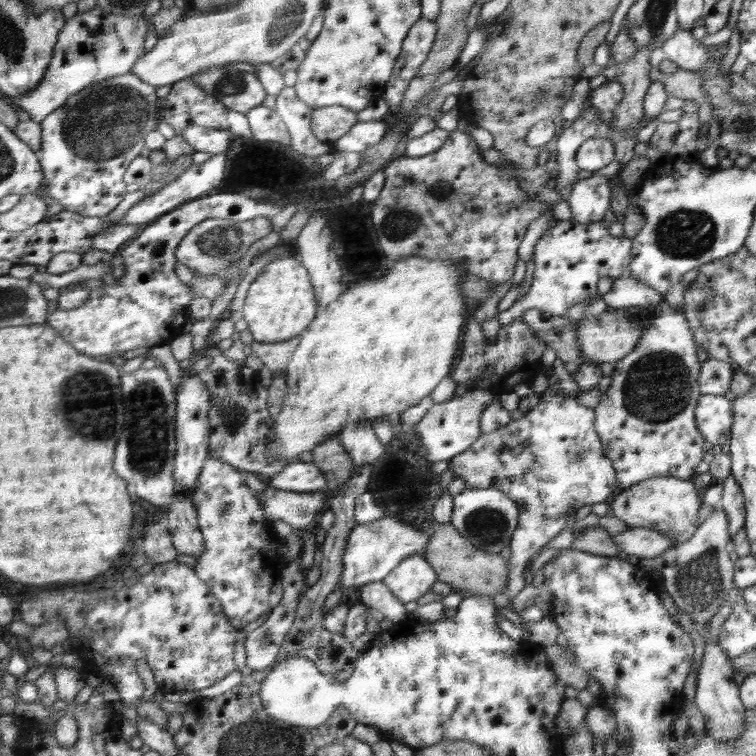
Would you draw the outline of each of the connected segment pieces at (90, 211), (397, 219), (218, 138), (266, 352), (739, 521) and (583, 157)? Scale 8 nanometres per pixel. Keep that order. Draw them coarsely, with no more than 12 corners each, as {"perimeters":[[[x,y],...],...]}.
{"perimeters":[[[94,83],[41,122],[45,197],[106,217],[158,130],[158,86]],[[454,129],[402,154],[371,219],[394,262],[454,259],[513,277],[520,243],[565,197],[530,198]],[[189,126],[184,132],[194,151],[224,153],[230,131]],[[248,330],[240,340],[270,371],[284,374],[301,336],[257,342]],[[732,474],[721,483],[719,506],[730,537],[745,528],[744,498]],[[589,138],[576,151],[582,174],[614,162],[607,138]]]}

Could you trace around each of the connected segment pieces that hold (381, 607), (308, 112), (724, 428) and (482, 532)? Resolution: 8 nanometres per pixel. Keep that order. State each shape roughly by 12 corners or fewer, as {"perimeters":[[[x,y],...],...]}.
{"perimeters":[[[384,581],[359,588],[362,603],[393,624],[409,618]],[[293,86],[276,96],[275,112],[290,130],[291,147],[318,157],[331,151],[310,128],[313,109]],[[704,394],[700,432],[715,447],[732,438],[732,402]],[[496,488],[453,497],[451,523],[477,548],[511,546],[519,505]]]}

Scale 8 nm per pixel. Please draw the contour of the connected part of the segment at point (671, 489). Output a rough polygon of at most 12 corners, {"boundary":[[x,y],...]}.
{"boundary":[[656,475],[609,502],[628,527],[688,542],[699,530],[688,479]]}

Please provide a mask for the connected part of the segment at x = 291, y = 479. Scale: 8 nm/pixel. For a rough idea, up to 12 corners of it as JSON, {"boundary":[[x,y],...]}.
{"boundary":[[294,460],[270,476],[270,487],[323,491],[327,477],[314,461]]}

